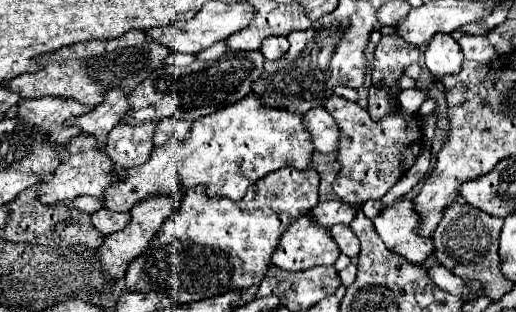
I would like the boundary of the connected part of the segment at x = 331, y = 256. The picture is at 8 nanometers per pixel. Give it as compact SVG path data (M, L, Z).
M312 216L298 218L282 234L272 256L272 264L282 270L308 270L314 266L330 266L338 260L340 250L330 238L330 230L318 226Z

